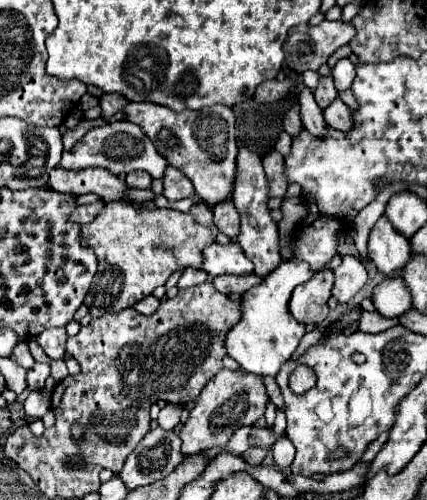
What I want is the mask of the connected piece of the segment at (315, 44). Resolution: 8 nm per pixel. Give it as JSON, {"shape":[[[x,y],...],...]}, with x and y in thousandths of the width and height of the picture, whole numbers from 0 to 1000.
{"shape":[[[752,42],[747,50],[691,50],[667,82],[672,130],[710,146],[719,138],[742,142],[766,126],[775,106],[831,74],[831,54],[803,42]]]}

